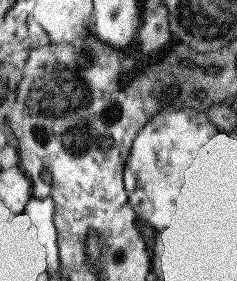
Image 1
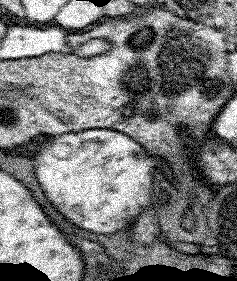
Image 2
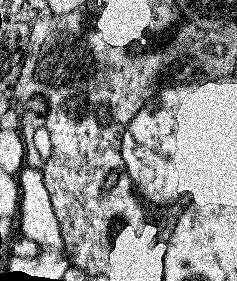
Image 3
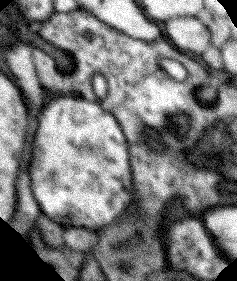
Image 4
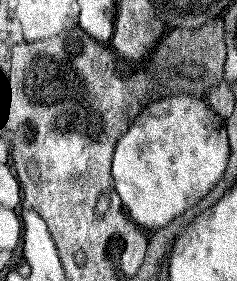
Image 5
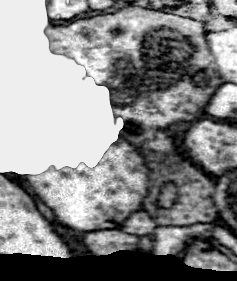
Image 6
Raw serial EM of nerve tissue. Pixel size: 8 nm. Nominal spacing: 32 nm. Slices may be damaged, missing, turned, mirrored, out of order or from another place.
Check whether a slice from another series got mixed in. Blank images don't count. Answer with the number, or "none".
none

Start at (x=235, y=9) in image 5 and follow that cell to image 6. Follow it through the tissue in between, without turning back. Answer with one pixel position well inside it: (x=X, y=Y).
(x=230, y=240)

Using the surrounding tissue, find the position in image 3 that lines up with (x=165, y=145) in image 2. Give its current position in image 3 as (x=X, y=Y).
(x=143, y=72)

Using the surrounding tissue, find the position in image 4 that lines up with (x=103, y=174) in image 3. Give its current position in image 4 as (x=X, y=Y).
(x=108, y=87)

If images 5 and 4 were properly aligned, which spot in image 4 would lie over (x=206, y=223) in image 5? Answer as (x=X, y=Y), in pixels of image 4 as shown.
(x=13, y=145)

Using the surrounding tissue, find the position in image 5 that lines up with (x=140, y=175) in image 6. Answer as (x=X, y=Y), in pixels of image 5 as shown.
(x=173, y=102)

